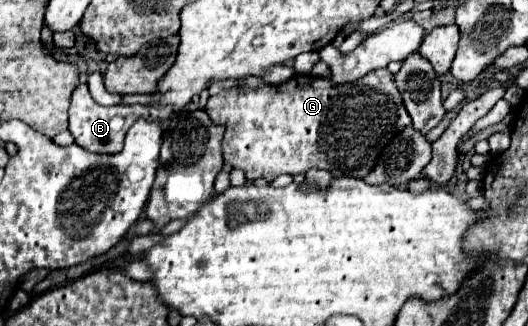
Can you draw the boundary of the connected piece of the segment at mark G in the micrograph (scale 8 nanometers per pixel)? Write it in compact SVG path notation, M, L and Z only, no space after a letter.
M377 69L369 75L365 75L361 81L355 81L351 85L341 85L341 87L333 87L329 83L329 79L321 79L321 77L311 77L311 75L293 75L287 83L281 83L281 85L265 85L265 87L257 87L257 89L251 89L249 93L239 93L237 89L227 89L227 91L221 91L217 95L211 95L209 101L207 101L207 107L205 107L207 115L211 117L211 121L215 125L223 125L225 127L225 135L223 135L223 157L225 157L225 163L229 163L231 167L235 169L241 169L245 173L245 177L249 181L255 181L255 179L267 179L269 183L283 175L283 173L289 173L289 175L297 175L297 173L307 173L309 169L325 169L329 171L333 177L357 177L357 179L365 179L373 167L377 165L377 159L379 159L379 151L397 135L401 133L403 129L411 127L411 117L403 105L403 99L401 99L401 93L397 91L397 85L395 85L395 77L389 69Z

